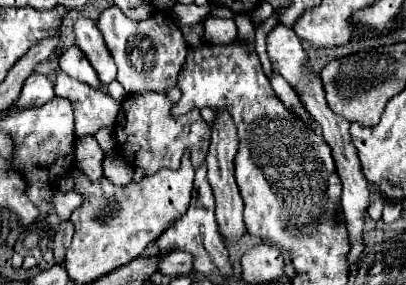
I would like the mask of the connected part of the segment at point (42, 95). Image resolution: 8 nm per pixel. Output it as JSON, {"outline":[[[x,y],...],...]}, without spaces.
{"outline":[[[32,74],[28,76],[22,94],[16,104],[44,104],[46,100],[54,98],[54,82],[46,74]]]}

